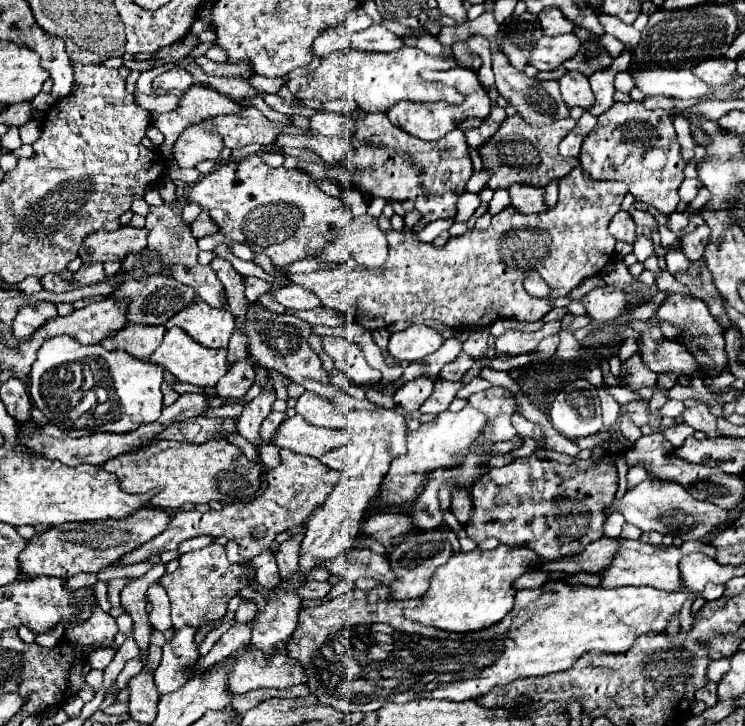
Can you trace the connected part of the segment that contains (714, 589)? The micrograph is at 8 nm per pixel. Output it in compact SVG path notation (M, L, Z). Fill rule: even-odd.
M706 585L706 589L702 591L702 597L706 601L714 601L714 599L720 599L726 591L726 585Z

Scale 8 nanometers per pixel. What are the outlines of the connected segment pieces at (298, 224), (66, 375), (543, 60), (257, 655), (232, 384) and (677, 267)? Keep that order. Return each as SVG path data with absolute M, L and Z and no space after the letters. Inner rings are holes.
M258 155L230 161L192 185L186 201L208 209L212 221L218 223L226 237L250 245L252 251L266 253L274 265L318 257L322 247L332 243L338 231L352 223L350 205L338 197L328 197L316 187L312 177L284 167L272 169Z
M68 335L48 339L30 369L30 399L48 417L50 423L70 437L92 433L130 433L144 423L152 423L162 413L162 367L134 359L124 351L106 351L102 345L82 345ZM84 367L106 369L106 389L92 387L96 401L78 403L78 391L84 383Z
M574 33L558 37L542 37L532 51L532 65L540 71L554 71L566 59L572 59L580 49L580 39Z
M248 649L236 655L236 663L230 669L228 687L234 693L246 693L260 687L286 689L298 683L306 683L306 673L300 663L290 659L286 653L264 657L260 651Z
M244 359L238 361L230 371L216 383L216 395L226 397L226 399L238 399L242 397L254 383L254 361Z
M666 247L666 263L668 263L668 271L670 273L678 273L678 271L686 271L690 267L690 259L684 255L684 251L680 247Z

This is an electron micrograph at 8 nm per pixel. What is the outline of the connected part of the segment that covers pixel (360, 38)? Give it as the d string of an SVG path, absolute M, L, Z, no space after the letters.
M374 23L376 29L352 33L350 35L350 47L358 51L396 51L402 49L400 37L396 37L392 31L388 31L384 25Z

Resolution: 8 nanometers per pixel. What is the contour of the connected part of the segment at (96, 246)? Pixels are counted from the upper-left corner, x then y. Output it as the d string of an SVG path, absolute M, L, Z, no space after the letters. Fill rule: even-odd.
M126 225L112 233L98 231L88 235L78 251L78 257L84 263L92 261L106 263L106 261L122 261L126 259L126 255L130 253L136 255L142 253L144 249L146 249L146 231Z

